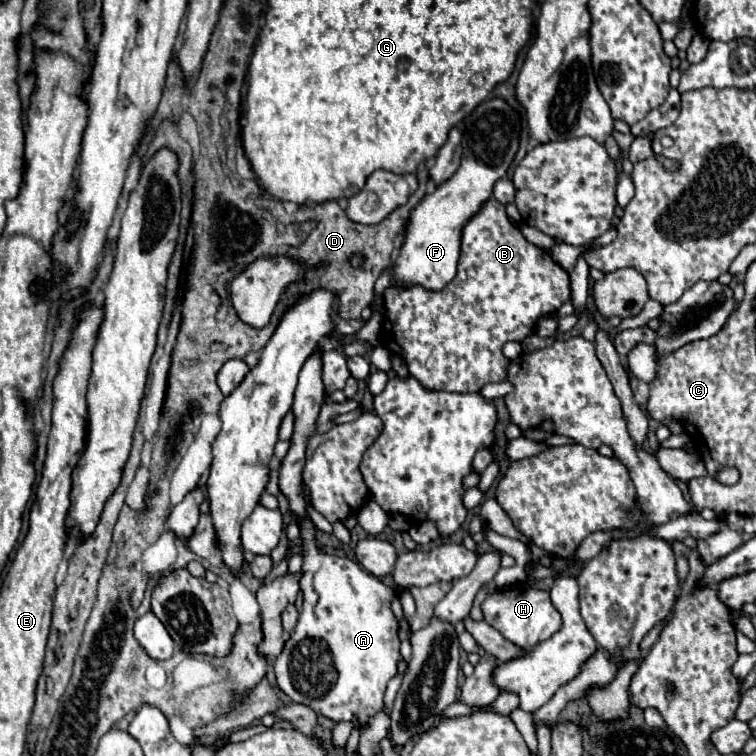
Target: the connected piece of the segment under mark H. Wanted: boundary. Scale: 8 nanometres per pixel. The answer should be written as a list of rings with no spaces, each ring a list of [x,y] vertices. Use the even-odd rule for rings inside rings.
[[[532,586],[496,590],[482,602],[480,610],[484,614],[484,620],[492,628],[496,628],[508,642],[516,644],[520,650],[534,648],[536,644],[548,640],[552,634],[556,634],[562,628],[562,616],[552,606],[550,594],[546,590],[538,590]]]

